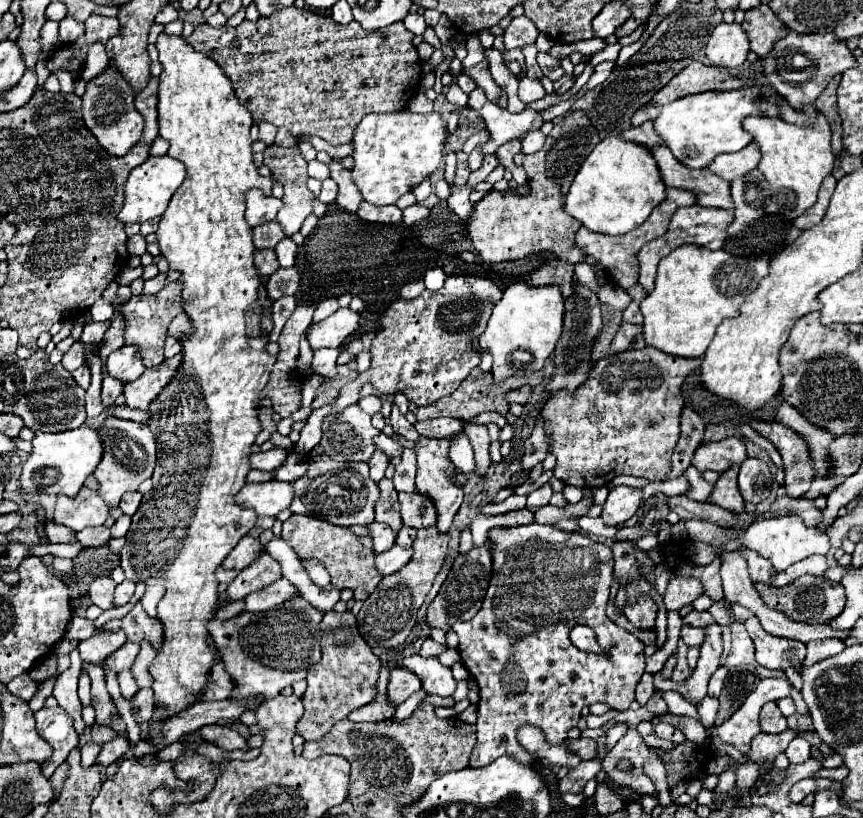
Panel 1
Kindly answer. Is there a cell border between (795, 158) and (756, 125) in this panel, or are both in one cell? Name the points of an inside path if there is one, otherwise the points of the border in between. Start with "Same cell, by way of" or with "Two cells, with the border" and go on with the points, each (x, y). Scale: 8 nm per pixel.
Same cell, by way of (780, 143)

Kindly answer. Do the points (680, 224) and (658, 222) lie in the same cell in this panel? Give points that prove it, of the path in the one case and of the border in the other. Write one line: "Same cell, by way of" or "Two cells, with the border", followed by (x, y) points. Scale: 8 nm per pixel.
Two cells, with the border (639, 283), (638, 252), (648, 242), (666, 234), (671, 217), (678, 208), (681, 208)

